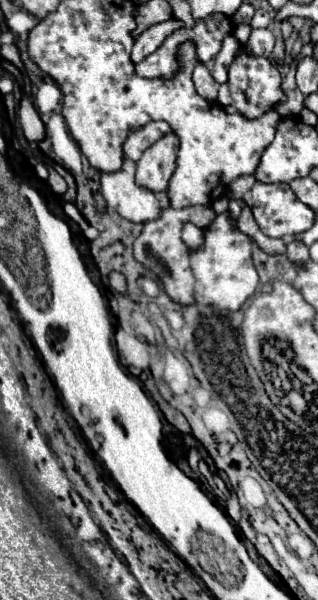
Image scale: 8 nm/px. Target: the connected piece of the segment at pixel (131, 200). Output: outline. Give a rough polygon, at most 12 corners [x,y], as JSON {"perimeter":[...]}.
{"perimeter":[[136,164],[100,172],[100,194],[122,218],[158,218],[154,192],[134,182]]}

